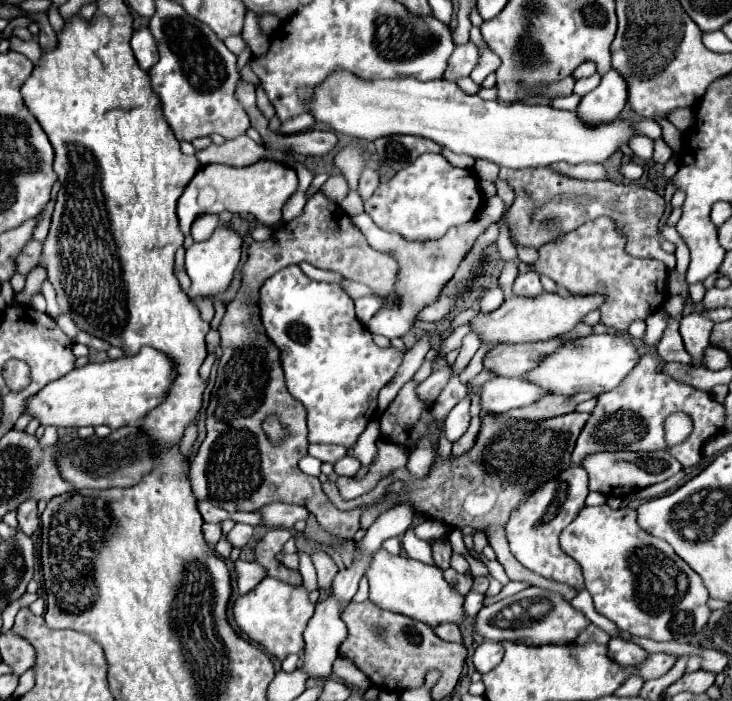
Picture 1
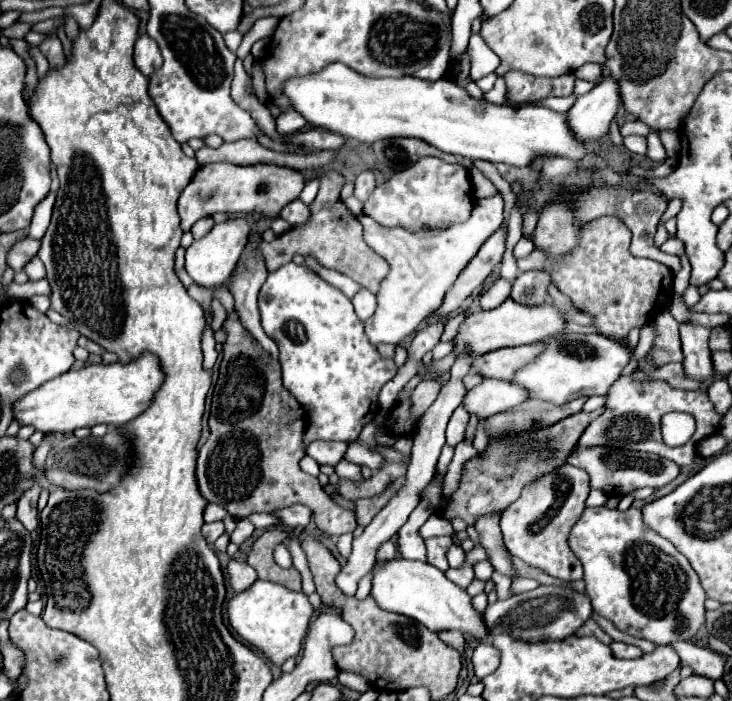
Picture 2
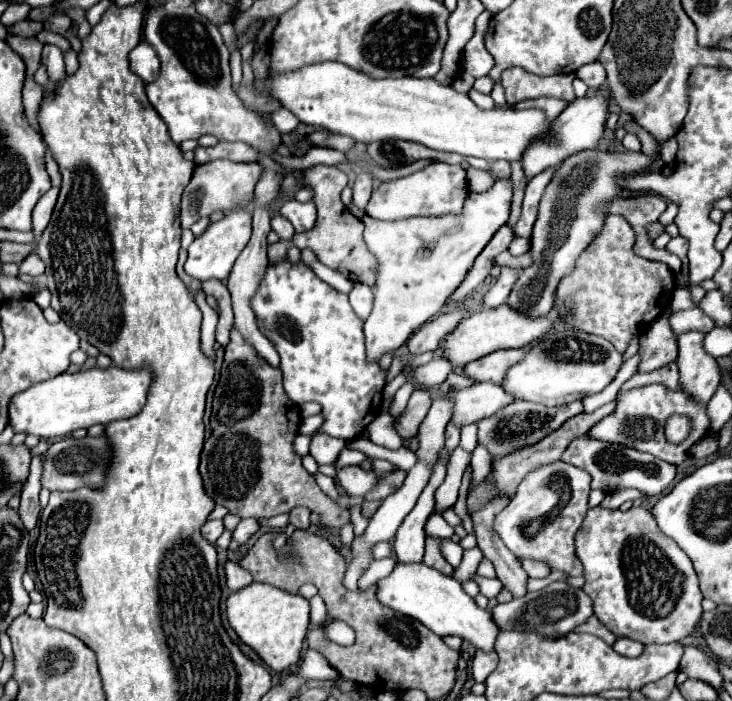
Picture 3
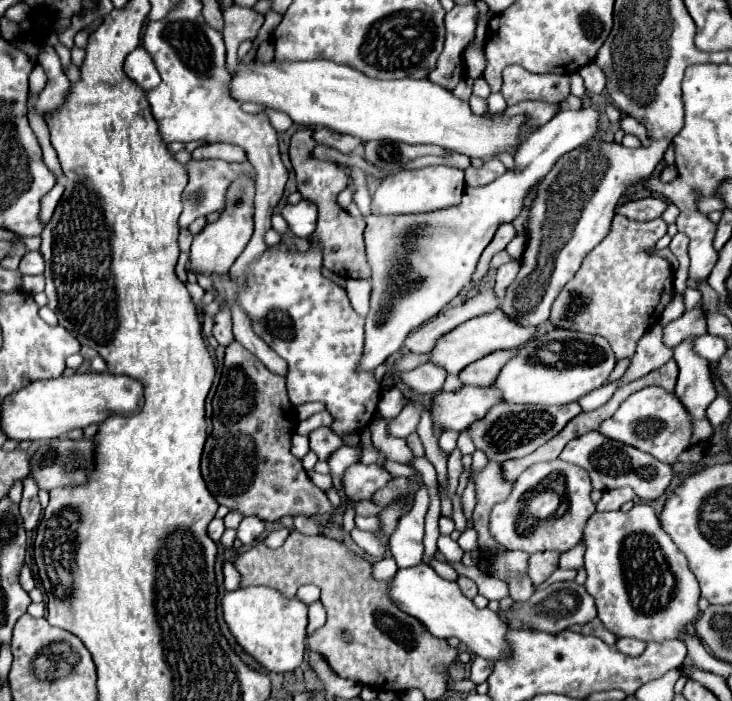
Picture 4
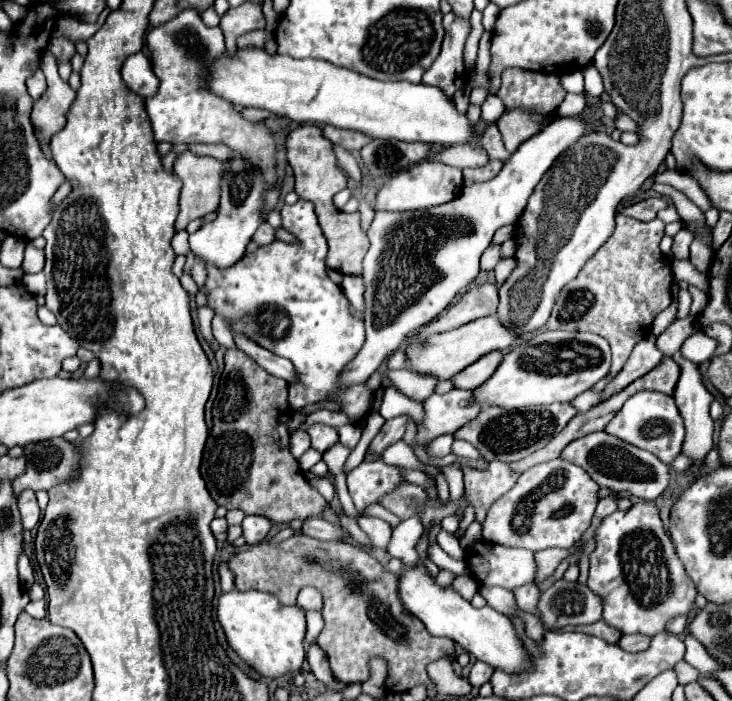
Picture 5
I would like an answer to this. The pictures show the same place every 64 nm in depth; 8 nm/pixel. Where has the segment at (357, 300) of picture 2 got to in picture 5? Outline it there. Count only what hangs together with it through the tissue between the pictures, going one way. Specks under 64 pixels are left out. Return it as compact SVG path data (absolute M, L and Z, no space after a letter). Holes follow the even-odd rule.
M344 276L342 290L348 296L352 308L356 312L362 312L364 310L364 280L362 280L362 276Z

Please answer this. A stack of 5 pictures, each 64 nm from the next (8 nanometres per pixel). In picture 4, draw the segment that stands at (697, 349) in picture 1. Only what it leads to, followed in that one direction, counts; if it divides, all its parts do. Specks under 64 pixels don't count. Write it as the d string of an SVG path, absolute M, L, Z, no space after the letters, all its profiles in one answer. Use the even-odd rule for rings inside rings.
M688 336L686 340L682 340L676 348L674 348L674 360L678 364L678 382L676 382L676 396L682 400L682 404L688 408L688 412L692 414L694 418L694 436L692 436L692 444L702 444L702 442L708 442L712 438L712 426L710 422L706 420L706 408L708 404L716 398L716 386L714 386L714 380L712 380L712 368L710 368L710 362L702 356L698 356L694 352L694 342L696 336Z

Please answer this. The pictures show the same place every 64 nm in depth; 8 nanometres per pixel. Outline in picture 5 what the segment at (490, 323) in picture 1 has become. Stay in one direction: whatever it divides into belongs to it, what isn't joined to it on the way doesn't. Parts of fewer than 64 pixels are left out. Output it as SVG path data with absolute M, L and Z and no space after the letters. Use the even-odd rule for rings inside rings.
M486 316L486 318L478 318L472 320L464 326L458 326L450 332L442 332L442 334L434 334L430 340L426 340L426 344L414 344L412 348L406 348L406 356L410 362L410 370L420 372L420 374L434 374L440 380L452 378L458 372L462 372L468 364L476 362L480 356L492 352L492 350L506 350L510 348L514 342L518 340L518 334L512 330L506 330L496 316Z

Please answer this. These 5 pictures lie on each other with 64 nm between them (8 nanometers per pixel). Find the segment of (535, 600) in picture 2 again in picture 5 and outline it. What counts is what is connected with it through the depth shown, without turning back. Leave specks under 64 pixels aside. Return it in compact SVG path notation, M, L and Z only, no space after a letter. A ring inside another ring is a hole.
M556 580L540 594L538 612L546 630L594 624L602 618L602 598L592 594L586 584Z

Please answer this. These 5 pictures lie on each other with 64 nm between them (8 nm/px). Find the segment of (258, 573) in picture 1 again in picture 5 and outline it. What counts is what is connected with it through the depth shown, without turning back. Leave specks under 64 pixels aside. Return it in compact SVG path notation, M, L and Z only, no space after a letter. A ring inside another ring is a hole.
M226 562L220 564L220 584L222 584L222 592L234 590L234 574Z

